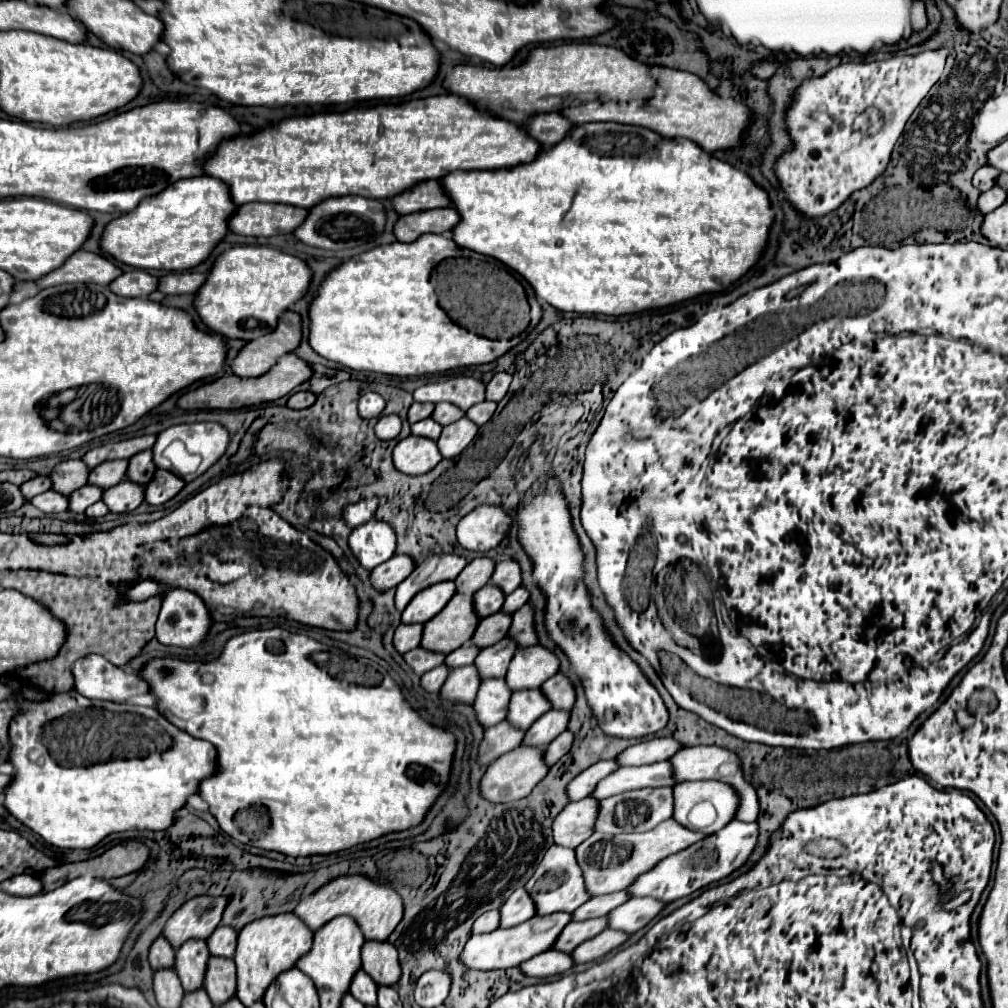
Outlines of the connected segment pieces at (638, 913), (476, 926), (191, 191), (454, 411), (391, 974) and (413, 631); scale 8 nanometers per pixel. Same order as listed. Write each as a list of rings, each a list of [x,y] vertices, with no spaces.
[[[651,897],[629,899],[623,905],[615,907],[615,911],[607,913],[607,927],[623,933],[635,933],[641,927],[645,927],[663,907],[665,907],[663,901]]]
[[[493,909],[493,911],[487,911],[487,913],[483,913],[481,917],[475,919],[471,933],[489,933],[497,927],[499,927],[499,911]]]
[[[189,177],[141,199],[141,203],[121,217],[109,221],[101,235],[101,251],[111,259],[137,269],[185,271],[205,261],[211,249],[227,233],[227,217],[235,205],[219,179]]]
[[[437,403],[435,405],[435,411],[433,411],[433,419],[439,423],[439,425],[451,425],[451,423],[455,423],[457,419],[461,419],[465,413],[463,411],[459,411],[459,407],[455,407],[455,405],[451,405],[451,403]]]
[[[365,941],[363,971],[371,975],[377,985],[395,985],[401,975],[395,947],[391,943]]]
[[[399,625],[393,635],[393,647],[401,655],[415,649],[421,641],[421,629],[423,629],[423,625]]]

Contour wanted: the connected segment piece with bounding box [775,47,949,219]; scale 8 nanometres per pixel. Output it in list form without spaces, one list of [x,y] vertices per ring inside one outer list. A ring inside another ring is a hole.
[[[939,47],[935,51],[881,61],[849,61],[829,69],[821,77],[803,79],[793,91],[793,101],[785,115],[793,147],[775,161],[779,185],[797,213],[809,219],[823,217],[841,207],[855,191],[869,187],[883,175],[895,141],[915,107],[941,77],[947,55],[947,49]],[[869,105],[877,107],[885,117],[885,127],[875,137],[865,137],[851,129],[855,115]]]

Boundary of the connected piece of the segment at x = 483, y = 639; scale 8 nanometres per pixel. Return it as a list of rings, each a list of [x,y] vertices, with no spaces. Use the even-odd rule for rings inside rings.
[[[501,611],[493,613],[493,615],[479,621],[479,627],[475,629],[475,633],[467,645],[479,647],[479,649],[495,645],[497,641],[501,641],[507,635],[509,625],[511,625],[511,615],[501,613]]]

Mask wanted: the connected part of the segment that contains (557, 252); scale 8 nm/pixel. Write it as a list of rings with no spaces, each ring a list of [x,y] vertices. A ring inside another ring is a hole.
[[[585,123],[585,125],[575,125],[573,129],[569,129],[567,137],[563,137],[557,145],[553,147],[543,147],[537,157],[529,163],[519,163],[515,167],[503,167],[503,169],[491,169],[491,171],[451,171],[451,175],[445,175],[445,179],[441,181],[441,187],[443,187],[443,193],[447,193],[447,199],[449,203],[455,207],[455,211],[459,211],[459,223],[451,229],[451,239],[459,245],[459,247],[465,247],[465,249],[471,249],[475,253],[481,253],[481,255],[489,255],[493,259],[499,259],[503,265],[507,265],[509,269],[513,269],[515,273],[519,273],[535,291],[535,295],[543,301],[547,301],[549,305],[553,305],[555,309],[559,311],[573,311],[573,313],[581,313],[581,315],[625,315],[625,313],[637,313],[637,311],[645,311],[645,309],[655,309],[655,307],[665,307],[665,305],[673,305],[673,303],[679,303],[679,301],[685,301],[685,299],[691,299],[695,295],[701,295],[701,293],[711,293],[711,291],[725,291],[733,281],[737,281],[741,275],[747,273],[747,269],[759,259],[765,243],[767,243],[767,235],[769,235],[769,225],[773,221],[773,211],[769,207],[769,199],[767,199],[767,193],[763,189],[759,189],[743,171],[731,167],[729,163],[725,161],[719,161],[715,157],[711,157],[709,153],[705,153],[697,143],[689,141],[689,139],[665,139],[661,135],[657,135],[655,131],[651,129],[645,129],[645,127],[635,127],[635,125],[621,125],[621,123]]]

